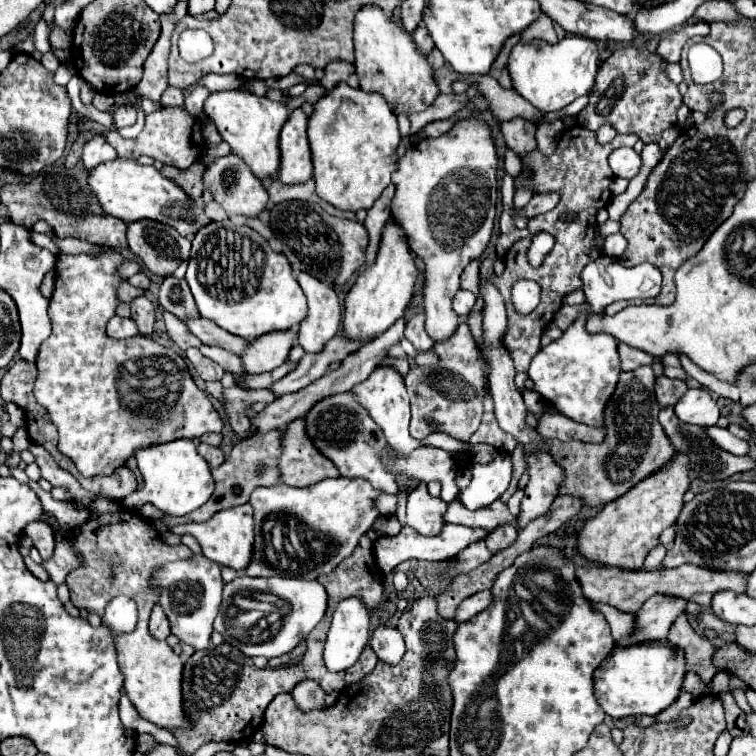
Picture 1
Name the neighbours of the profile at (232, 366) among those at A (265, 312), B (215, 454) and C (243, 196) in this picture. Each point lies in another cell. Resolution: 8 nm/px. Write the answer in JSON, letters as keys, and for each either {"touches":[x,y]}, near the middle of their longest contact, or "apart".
{"A":"apart","B":"apart","C":"apart"}

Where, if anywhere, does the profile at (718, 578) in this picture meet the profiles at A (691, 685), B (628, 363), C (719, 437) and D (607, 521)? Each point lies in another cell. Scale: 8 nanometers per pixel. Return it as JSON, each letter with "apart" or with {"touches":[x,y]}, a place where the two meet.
{"A":"apart","B":"apart","C":"apart","D":{"touches":[623,568]}}

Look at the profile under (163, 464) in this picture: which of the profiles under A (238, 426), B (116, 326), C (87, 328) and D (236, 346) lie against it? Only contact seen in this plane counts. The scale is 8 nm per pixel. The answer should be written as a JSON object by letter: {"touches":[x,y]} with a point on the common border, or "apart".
{"A":"apart","B":"apart","C":{"touches":[160,443]},"D":"apart"}

